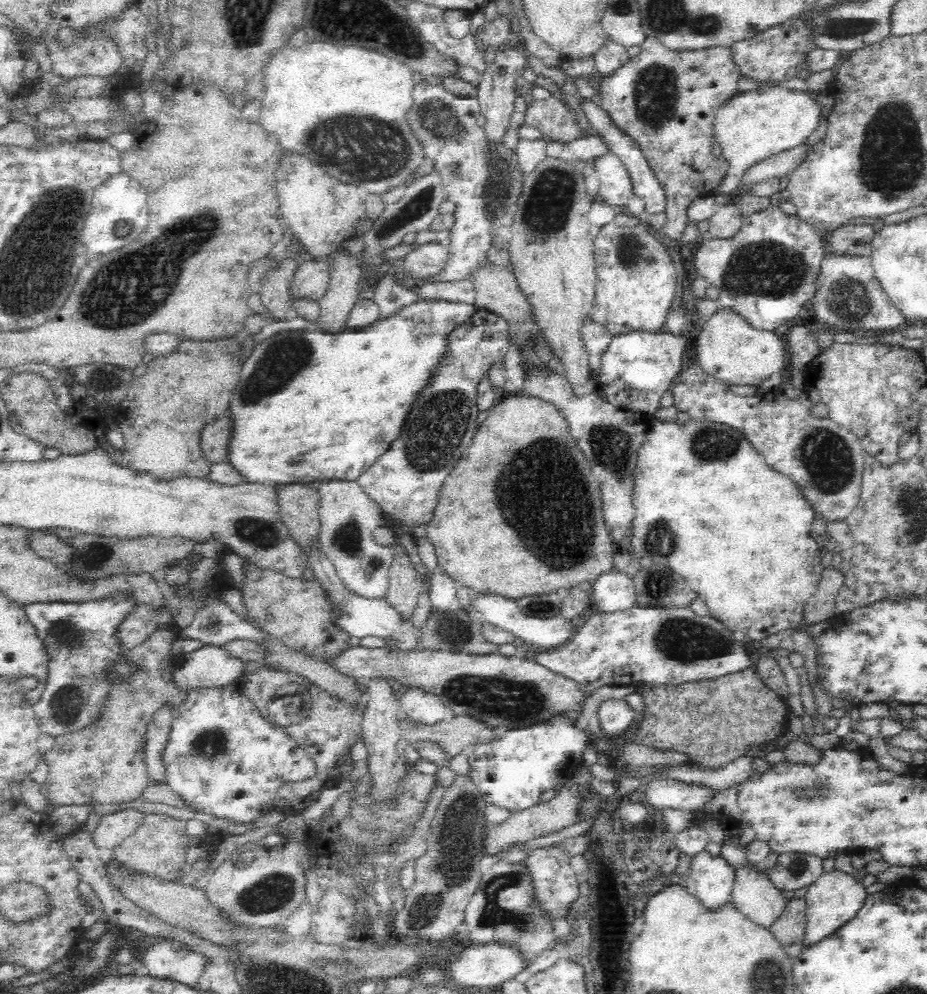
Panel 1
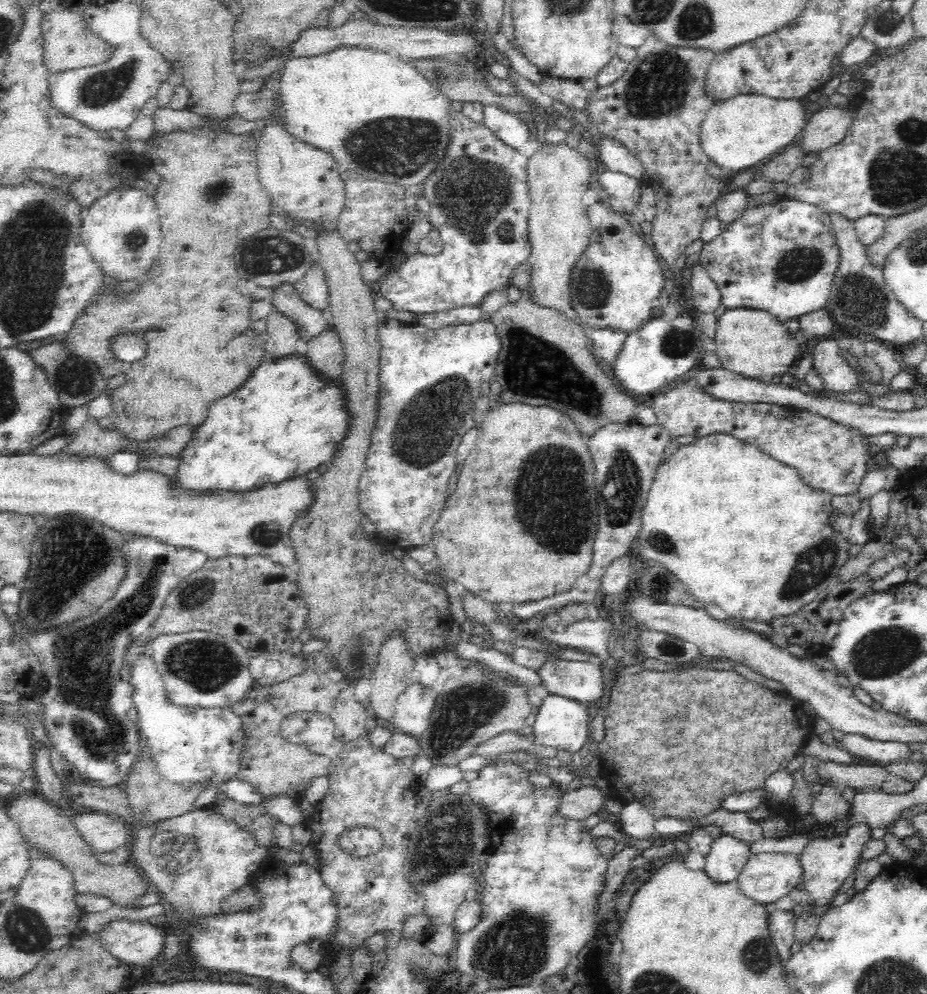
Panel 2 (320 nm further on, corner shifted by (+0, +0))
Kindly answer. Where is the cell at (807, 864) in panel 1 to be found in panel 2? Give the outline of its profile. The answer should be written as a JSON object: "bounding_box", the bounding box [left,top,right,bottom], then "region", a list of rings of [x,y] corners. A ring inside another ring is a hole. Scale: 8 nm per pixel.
{"bounding_box":[737,852,803,905],"region":[[[765,852],[751,854],[742,872],[738,875],[737,883],[740,890],[758,904],[767,905],[784,898],[786,894],[795,894],[796,886],[802,880],[803,868],[799,854],[784,854],[784,852]]]}

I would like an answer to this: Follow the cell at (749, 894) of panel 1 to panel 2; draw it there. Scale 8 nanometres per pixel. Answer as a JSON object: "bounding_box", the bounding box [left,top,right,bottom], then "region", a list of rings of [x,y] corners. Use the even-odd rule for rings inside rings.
{"bounding_box":[767,908,796,962],"region":[[[770,908],[767,910],[767,927],[782,962],[790,960],[790,946],[795,941],[794,923],[796,920],[794,913],[789,910],[776,910]]]}

